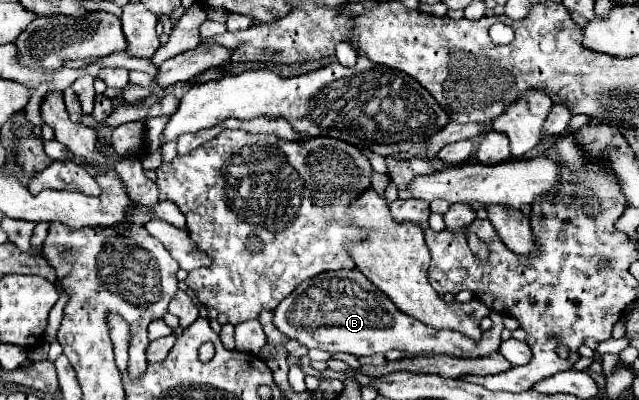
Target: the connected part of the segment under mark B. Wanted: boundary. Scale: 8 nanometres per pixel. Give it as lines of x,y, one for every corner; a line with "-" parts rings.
327,271
313,279
301,283
287,299
283,299
273,311
275,327
287,335
289,339
297,339
307,349
323,349
329,353
345,351
351,355
371,355
371,353
387,353
391,349
403,351
405,355
419,353
437,353
437,355
453,355
453,357
487,357
495,353
501,345
503,315
491,313
493,325
483,333
481,341
473,343
461,333
451,331
433,331
425,327
421,321
397,311
391,299
377,291
369,279
361,275
361,271

